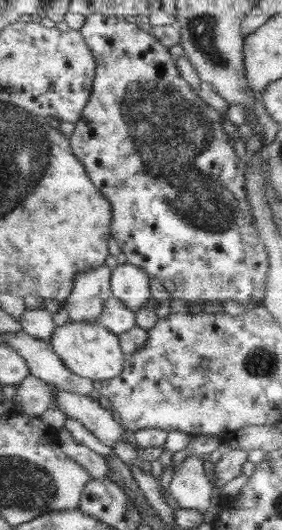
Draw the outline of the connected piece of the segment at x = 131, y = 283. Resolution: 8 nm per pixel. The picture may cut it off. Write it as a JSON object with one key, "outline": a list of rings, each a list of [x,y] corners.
{"outline":[[[127,262],[117,265],[112,273],[112,295],[121,299],[132,311],[138,311],[152,299],[150,278],[146,271]]]}

